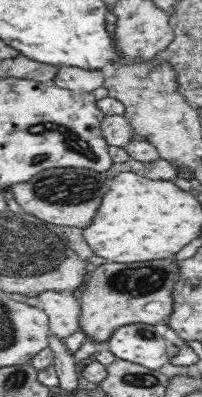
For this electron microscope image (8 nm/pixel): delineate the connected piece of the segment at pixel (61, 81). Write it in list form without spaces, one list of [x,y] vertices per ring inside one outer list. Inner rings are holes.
[[[69,66],[60,67],[52,80],[55,87],[83,93],[89,93],[101,87],[103,82],[101,70],[85,70]]]

